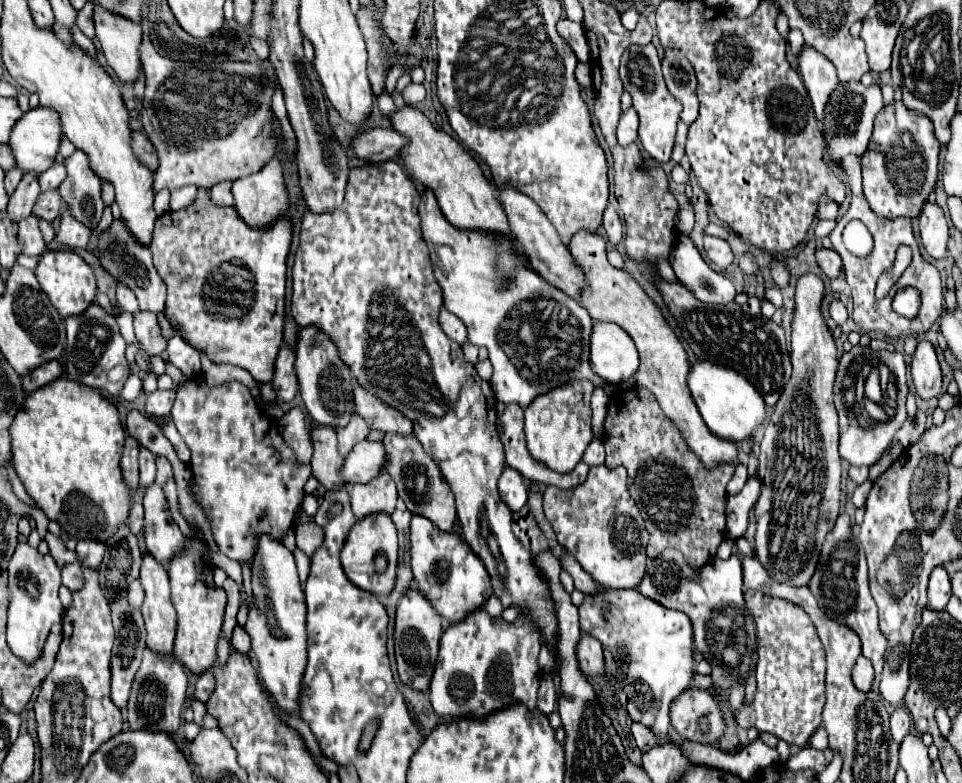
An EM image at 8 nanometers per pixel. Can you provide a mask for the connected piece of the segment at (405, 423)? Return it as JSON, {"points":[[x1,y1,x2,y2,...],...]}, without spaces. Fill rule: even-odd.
{"points":[[355,386,355,406,357,414,363,416,371,430,397,432,407,436,413,434,413,424,411,420,407,420,407,416,403,416,397,408,381,404,379,398,371,396,371,392,363,390,361,386]]}

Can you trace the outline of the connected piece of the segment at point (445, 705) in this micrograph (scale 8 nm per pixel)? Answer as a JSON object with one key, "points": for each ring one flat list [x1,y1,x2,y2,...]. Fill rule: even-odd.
{"points":[[483,608,469,612,441,636,439,656,429,684,435,712,443,718,483,718,513,702,535,708,541,682,541,670,537,666,539,650,541,638,529,616,505,622,503,618,489,616]]}

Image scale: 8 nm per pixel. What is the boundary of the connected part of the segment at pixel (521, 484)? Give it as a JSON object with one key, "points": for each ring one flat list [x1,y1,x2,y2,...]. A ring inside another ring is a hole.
{"points":[[507,466,499,478,499,494,503,498,503,502,513,510,521,510,525,504,527,504,527,486,525,486,525,480,523,476]]}

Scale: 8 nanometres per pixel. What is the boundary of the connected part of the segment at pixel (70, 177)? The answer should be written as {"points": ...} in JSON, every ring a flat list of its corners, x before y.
{"points":[[75,150,69,158,63,160,63,166,67,170,67,178,57,188,59,196,65,204,71,206,73,216,79,222,95,228,103,214,99,174,91,168,83,150]]}

